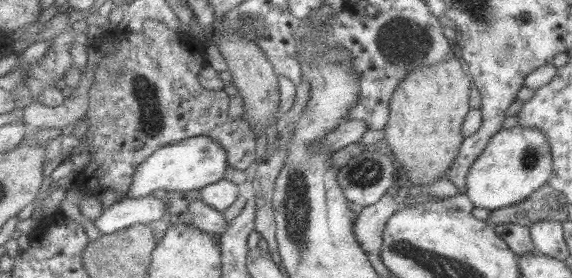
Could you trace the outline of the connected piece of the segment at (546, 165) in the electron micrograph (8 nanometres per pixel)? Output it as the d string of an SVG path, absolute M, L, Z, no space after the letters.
M514 125L511 129L501 129L488 143L488 146L480 153L466 175L465 195L476 207L487 210L496 210L502 207L512 206L525 201L534 191L541 189L548 183L553 173L553 158L551 146L546 134L538 129Z

